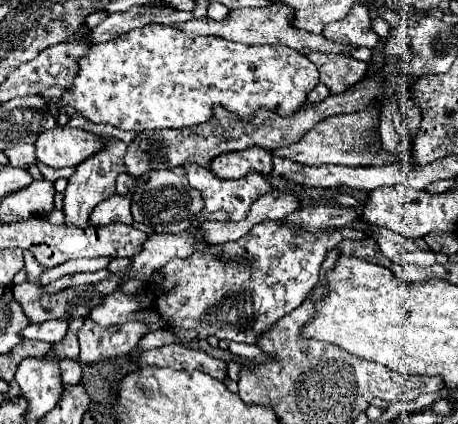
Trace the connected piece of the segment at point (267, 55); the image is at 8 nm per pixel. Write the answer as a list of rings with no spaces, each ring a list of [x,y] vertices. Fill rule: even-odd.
[[[146,25],[106,43],[94,43],[90,53],[80,59],[80,71],[74,85],[64,93],[62,105],[72,105],[92,123],[110,123],[118,129],[180,129],[200,125],[210,119],[214,105],[224,105],[228,111],[248,121],[260,107],[268,107],[278,115],[292,115],[304,103],[306,95],[318,85],[316,65],[296,49],[284,45],[244,45],[212,35],[190,37],[180,29],[166,25]]]

